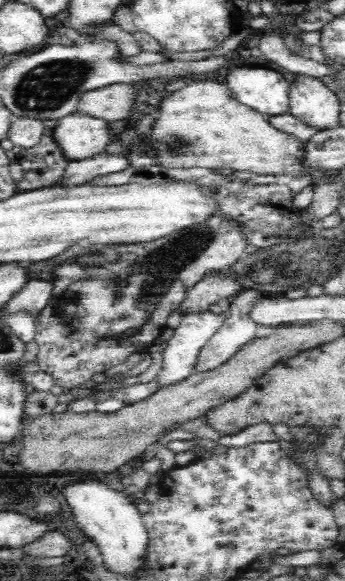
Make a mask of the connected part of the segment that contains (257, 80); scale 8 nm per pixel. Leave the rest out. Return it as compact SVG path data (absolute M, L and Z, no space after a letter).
M260 63L232 68L225 77L232 95L242 105L247 105L266 117L278 117L290 111L289 82L279 71L263 67Z

